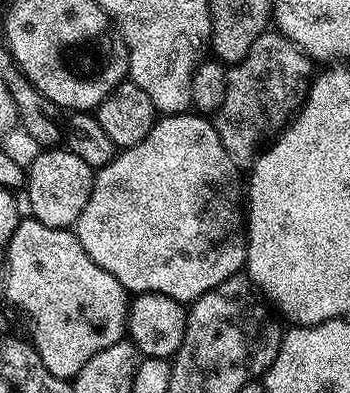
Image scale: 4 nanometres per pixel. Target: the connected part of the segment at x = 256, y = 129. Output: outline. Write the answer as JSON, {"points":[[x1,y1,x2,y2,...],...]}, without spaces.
{"points":[[277,30,261,32,241,62,227,67,224,102,212,123,220,134,220,142,224,142,224,150,228,150,228,158,232,158,239,169,249,169,264,146,269,145,301,109,310,90,310,67,310,57]]}

